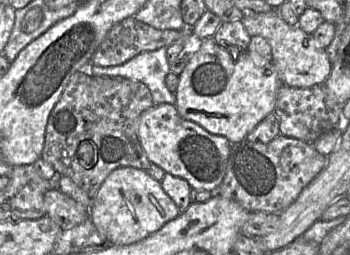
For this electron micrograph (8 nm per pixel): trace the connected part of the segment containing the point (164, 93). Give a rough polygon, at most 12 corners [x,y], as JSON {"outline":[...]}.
{"outline":[[167,47],[142,52],[123,64],[92,66],[92,76],[144,83],[153,105],[175,104],[165,78]]}

